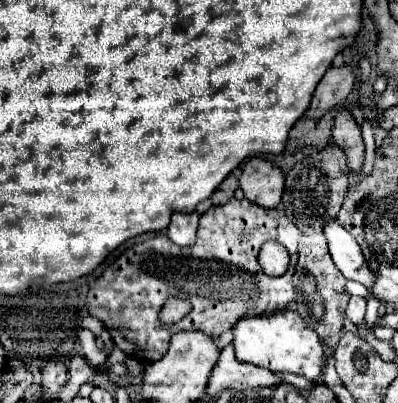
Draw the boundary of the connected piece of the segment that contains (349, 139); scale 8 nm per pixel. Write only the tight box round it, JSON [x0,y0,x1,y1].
[333,109,365,171]

